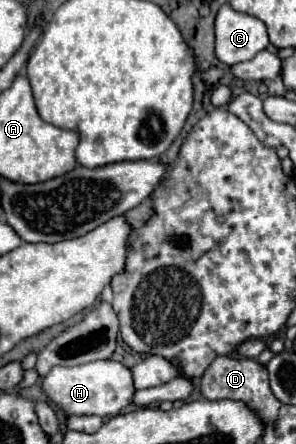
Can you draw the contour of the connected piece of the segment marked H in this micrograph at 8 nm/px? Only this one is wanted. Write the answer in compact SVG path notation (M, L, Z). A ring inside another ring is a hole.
M109 360L109 362L89 362L73 368L55 366L43 378L43 392L53 404L63 408L65 414L97 414L105 418L123 412L133 402L135 386L131 370L121 362Z

